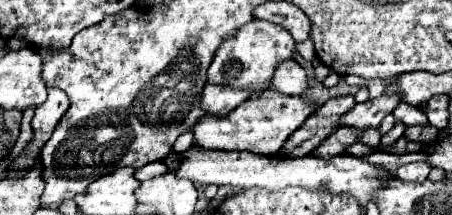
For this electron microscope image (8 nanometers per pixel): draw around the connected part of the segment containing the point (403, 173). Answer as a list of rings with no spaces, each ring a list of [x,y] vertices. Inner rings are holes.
[[[407,163],[407,165],[401,165],[395,171],[395,175],[399,179],[403,179],[403,181],[417,181],[417,183],[421,183],[421,181],[427,179],[429,171],[431,171],[429,163]]]

